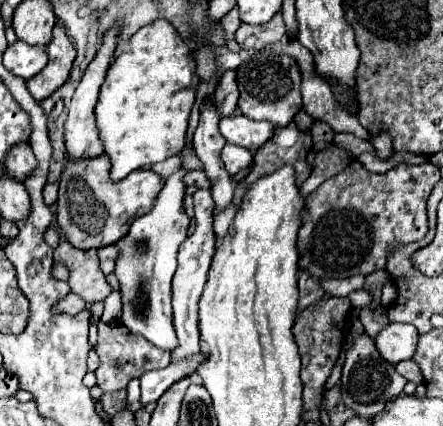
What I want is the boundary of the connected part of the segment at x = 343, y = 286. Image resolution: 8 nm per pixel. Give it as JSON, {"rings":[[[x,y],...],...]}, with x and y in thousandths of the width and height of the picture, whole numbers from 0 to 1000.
{"rings":[[[790,648],[777,657],[727,657],[727,671],[749,695],[786,695],[795,681],[822,676],[822,648]]]}

